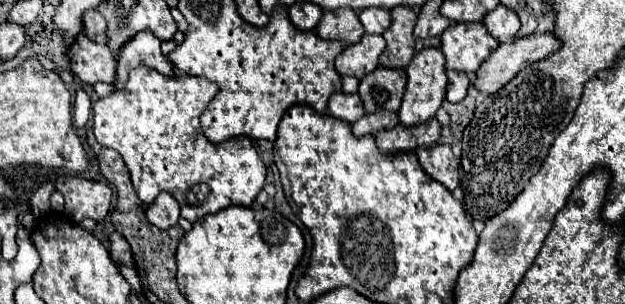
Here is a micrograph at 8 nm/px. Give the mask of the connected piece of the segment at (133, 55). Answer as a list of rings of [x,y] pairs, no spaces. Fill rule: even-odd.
[[[150,31],[138,33],[132,39],[132,43],[126,43],[122,47],[120,57],[118,57],[118,81],[116,81],[116,89],[118,91],[120,91],[122,85],[126,85],[128,73],[132,69],[140,67],[140,65],[146,65],[150,69],[158,69],[166,77],[174,75],[172,63],[160,51],[160,41]]]

